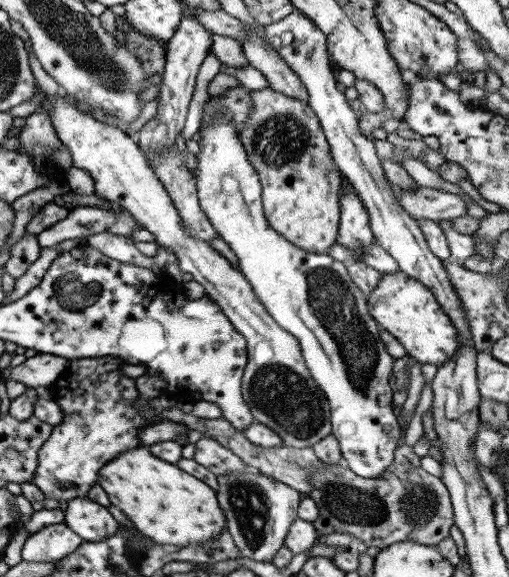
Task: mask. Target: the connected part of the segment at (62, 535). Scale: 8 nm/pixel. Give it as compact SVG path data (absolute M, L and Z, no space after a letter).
M64 522L47 525L25 541L21 552L22 561L59 561L73 553L83 542Z

